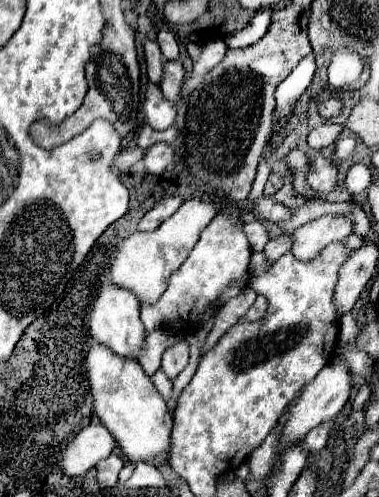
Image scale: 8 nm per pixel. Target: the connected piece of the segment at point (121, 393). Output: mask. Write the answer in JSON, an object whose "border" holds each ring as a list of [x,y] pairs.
{"border":[[[100,343],[90,345],[86,363],[88,363],[88,381],[94,395],[94,409],[100,421],[118,441],[128,461],[132,463],[142,461],[154,467],[168,463],[172,411],[168,409],[162,395],[156,391],[152,379],[144,375],[140,363],[134,359],[112,355],[112,351],[108,351],[108,347],[100,347]]]}

